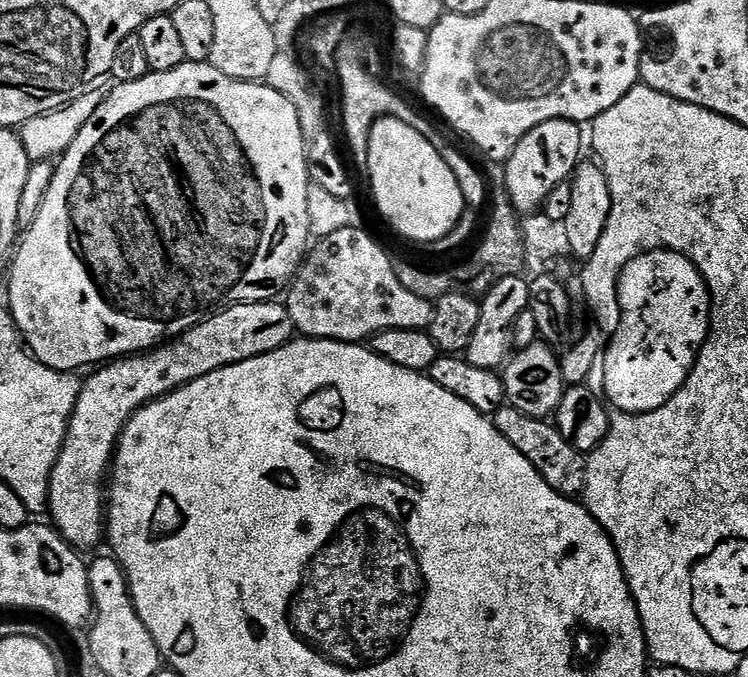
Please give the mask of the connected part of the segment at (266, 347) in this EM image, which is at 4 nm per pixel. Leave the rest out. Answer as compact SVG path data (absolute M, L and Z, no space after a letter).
M271 300L241 302L221 307L212 313L208 319L186 330L181 336L169 339L167 342L149 348L146 352L138 352L123 358L117 358L103 366L97 367L89 380L81 385L80 398L72 411L68 423L68 434L60 458L52 471L52 485L48 489L48 505L52 512L51 523L57 532L77 550L92 548L106 536L106 481L110 476L112 461L116 455L116 446L120 436L128 424L130 417L139 408L152 400L158 400L167 392L181 388L183 384L194 382L206 374L227 364L237 364L246 358L254 358L258 354L266 354L270 350L278 350L293 339L294 329L292 318L283 303Z

